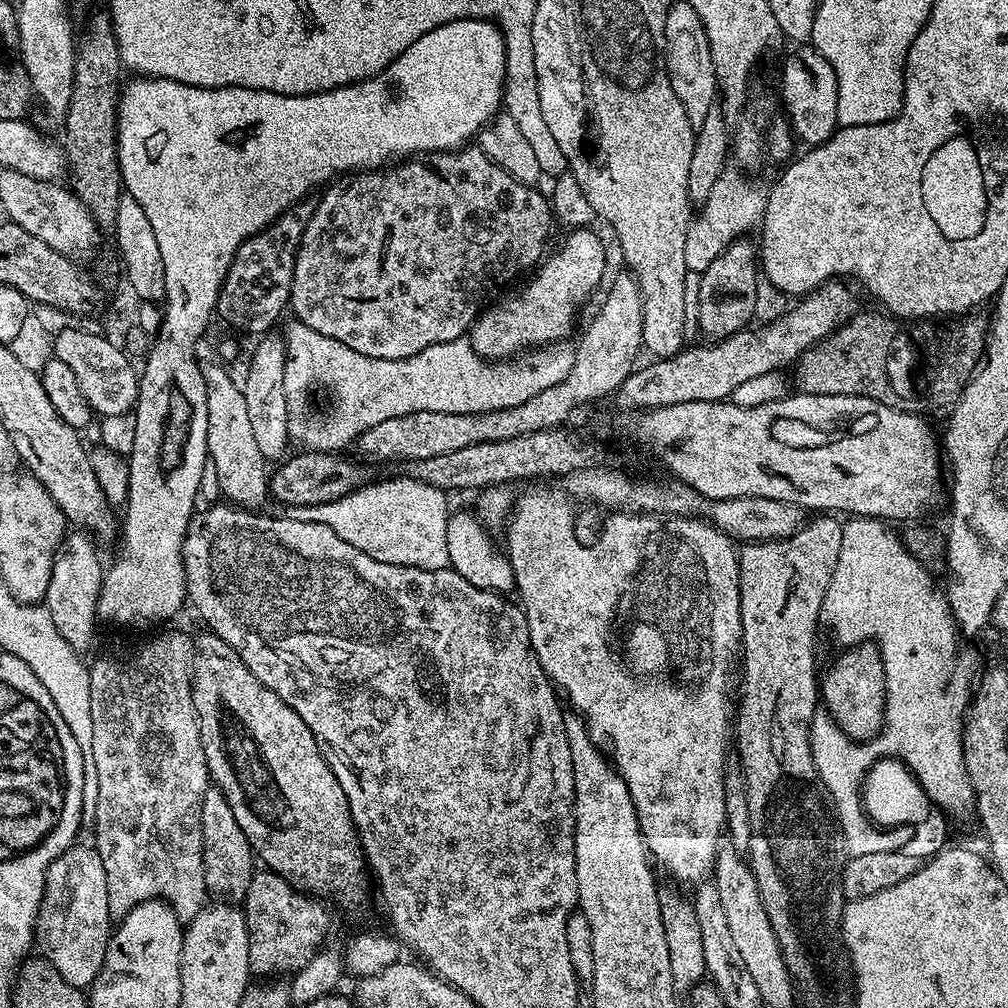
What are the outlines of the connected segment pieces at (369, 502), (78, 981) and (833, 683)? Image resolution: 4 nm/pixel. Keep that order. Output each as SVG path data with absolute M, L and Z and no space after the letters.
M401 474L393 480L363 484L342 498L320 504L320 522L330 526L342 542L350 542L362 554L400 566L422 570L449 567L446 550L446 526L450 515L449 497L440 488L418 482L413 476Z
M73 846L64 851L46 870L44 897L36 919L35 943L39 955L52 963L54 970L84 990L98 978L106 958L108 938L114 931L106 890L106 868L95 847Z
M860 642L843 649L844 653L822 672L818 696L827 715L854 741L872 739L886 719L886 673L880 650L872 642Z

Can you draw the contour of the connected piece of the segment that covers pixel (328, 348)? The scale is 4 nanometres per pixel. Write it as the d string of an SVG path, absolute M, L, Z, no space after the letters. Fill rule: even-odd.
M294 318L290 322L282 329L286 350L284 381L288 407L288 438L297 449L306 452L339 453L347 444L349 447L370 426L376 426L378 422L386 422L386 418L414 414L421 412L423 408L436 408L436 392L392 392L392 380L396 380L396 372L400 372L398 360L370 358L366 354L358 354L358 350L350 350L350 346L342 346L342 342L334 342L334 338L326 338L326 334L318 334L318 330L310 330L310 326L306 326L300 320ZM311 388L321 388L328 395L328 405L321 412L314 412L308 405L308 391Z

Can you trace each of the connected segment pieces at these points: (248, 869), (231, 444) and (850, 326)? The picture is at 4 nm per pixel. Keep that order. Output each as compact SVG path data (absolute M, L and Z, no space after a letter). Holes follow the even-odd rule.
M214 786L202 798L202 846L204 847L204 887L209 893L229 892L232 898L243 897L254 871L254 853L242 826L230 811L230 804Z
M204 362L200 367L203 382L206 384L207 406L207 452L209 463L221 492L225 499L238 506L256 506L264 496L267 497L268 462L255 441L254 430L251 429L250 418L247 416L246 398L243 389L232 380L227 370L214 363Z
M857 311L852 319L829 334L825 340L806 349L794 365L797 384L795 387L806 394L874 398L874 402L882 402L882 406L890 406L903 412L929 414L928 412L940 412L943 408L944 411L951 410L962 398L965 386L982 363L988 342L989 317L964 314L953 319L949 328L928 328L923 332L920 329L923 327L909 327L897 317L876 311ZM924 336L928 339L928 361L925 364L924 356L920 353L920 343L923 342Z

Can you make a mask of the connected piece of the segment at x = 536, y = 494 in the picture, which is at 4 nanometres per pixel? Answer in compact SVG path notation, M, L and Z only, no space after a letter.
M528 488L521 496L515 497L514 503L510 509L510 515L506 521L506 529L504 540L508 543L506 547L506 555L510 566L512 567L512 578L514 581L515 591L520 591L518 603L524 609L524 617L526 618L526 626L530 630L530 642L534 646L534 654L538 658L538 662L542 666L542 670L548 675L552 682L553 689L561 697L564 696L572 703L571 711L578 714L584 719L584 724L588 727L588 736L594 743L600 746L601 752L610 757L611 763L614 765L616 772L624 779L626 786L630 792L630 798L634 802L634 810L636 817L640 823L640 832L644 836L644 847L647 848L649 857L658 865L661 873L669 872L673 876L675 883L680 886L684 884L692 884L691 886L699 885L701 882L707 881L713 875L715 866L716 848L719 846L722 837L725 835L725 819L726 802L724 801L724 775L726 764L724 759L728 756L728 748L730 752L730 708L728 712L728 675L732 672L732 655L737 655L738 645L740 643L740 558L738 548L735 543L722 530L718 530L713 524L709 524L707 519L697 518L694 516L654 516L651 514L633 514L623 510L616 510L611 513L612 516L604 524L604 529L600 532L600 537L596 540L596 548L587 548L582 541L576 537L576 512L572 509L574 503L573 497L567 491L559 492L556 488Z

